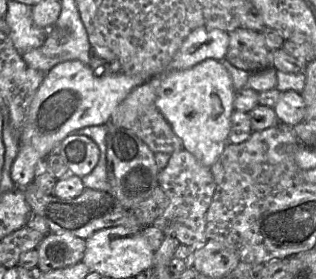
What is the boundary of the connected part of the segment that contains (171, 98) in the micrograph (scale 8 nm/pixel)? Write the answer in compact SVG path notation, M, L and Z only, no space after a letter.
M206 59L191 68L168 71L157 78L157 109L181 140L183 149L210 168L229 143L236 90L228 71L220 61Z

